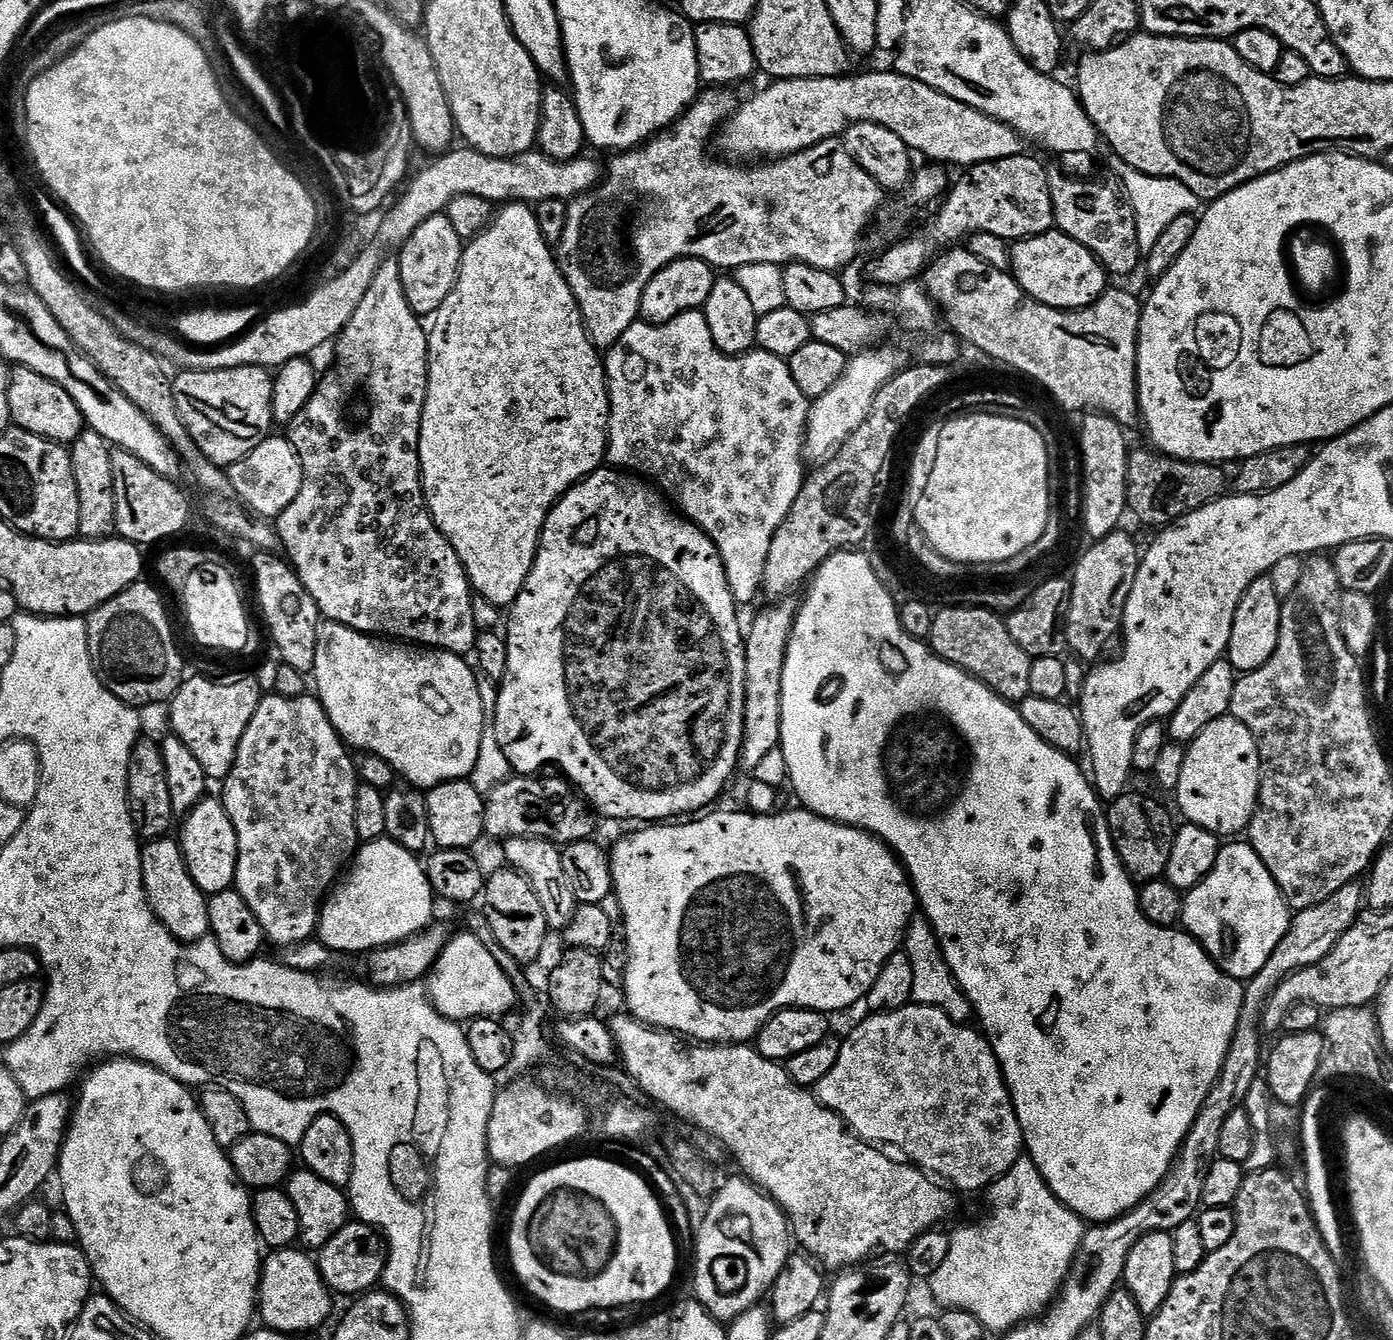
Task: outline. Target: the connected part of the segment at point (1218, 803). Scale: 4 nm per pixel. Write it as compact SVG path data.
M1231 714L1210 722L1187 745L1182 778L1174 793L1183 819L1210 830L1221 838L1236 838L1252 823L1260 798L1260 755L1254 734Z

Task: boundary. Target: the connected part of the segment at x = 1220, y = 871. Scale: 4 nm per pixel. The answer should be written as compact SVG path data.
M1228 842L1221 847L1214 870L1184 896L1182 928L1208 951L1227 976L1247 982L1266 966L1266 958L1282 942L1290 909L1282 890L1278 890L1278 882L1274 882L1251 844L1236 843L1240 842Z

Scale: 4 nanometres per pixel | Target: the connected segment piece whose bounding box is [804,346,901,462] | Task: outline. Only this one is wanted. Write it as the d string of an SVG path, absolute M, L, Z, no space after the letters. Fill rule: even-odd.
M884 347L853 355L842 378L834 382L834 387L826 390L826 394L822 394L817 400L811 401L808 434L804 437L804 451L809 461L823 462L836 455L836 451L847 442L850 434L867 418L872 399L878 394L878 390L882 390L884 383L896 375L901 367L900 360L892 349Z

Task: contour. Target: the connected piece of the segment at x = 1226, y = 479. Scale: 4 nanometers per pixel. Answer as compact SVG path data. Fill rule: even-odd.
M1135 449L1129 455L1127 468L1127 511L1136 515L1142 523L1159 526L1175 524L1187 512L1205 508L1229 491L1230 476L1227 476L1225 467L1175 460L1145 449Z

